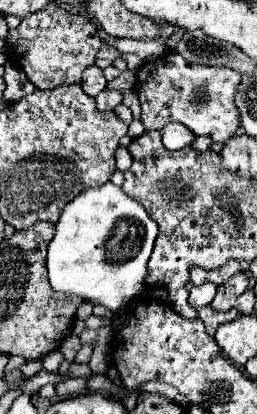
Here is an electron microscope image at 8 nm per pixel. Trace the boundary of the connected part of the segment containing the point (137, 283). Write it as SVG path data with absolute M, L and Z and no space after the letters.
M112 181L96 189L84 189L64 207L56 223L54 239L48 243L46 269L50 277L50 287L64 295L78 295L94 305L104 305L106 309L116 313L146 289L148 259L152 255L156 235L156 221L152 221L146 209L138 201L128 197Z

